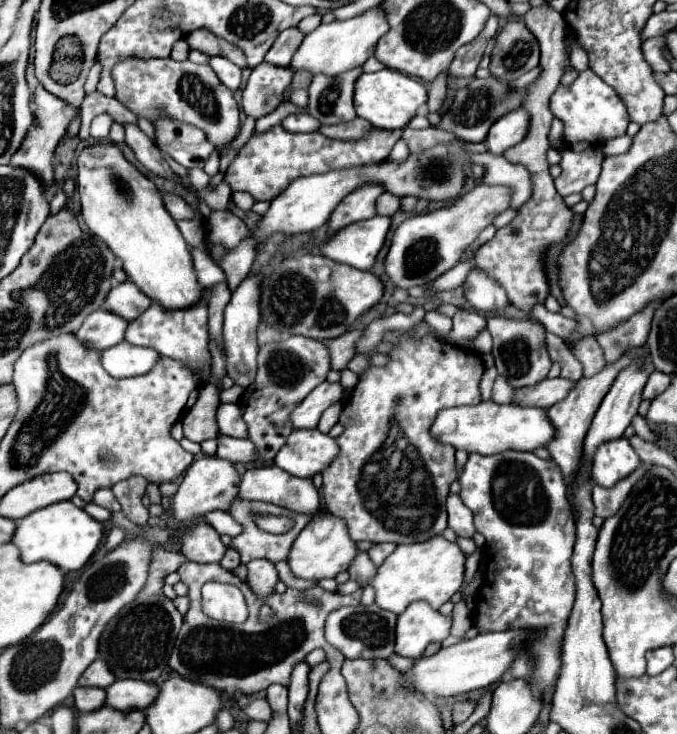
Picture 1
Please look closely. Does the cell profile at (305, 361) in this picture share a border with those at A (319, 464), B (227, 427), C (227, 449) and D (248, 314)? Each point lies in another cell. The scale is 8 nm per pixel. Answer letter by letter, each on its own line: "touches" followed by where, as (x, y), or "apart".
A: touches (283, 444)
B: touches (243, 420)
C: touches (253, 447)
D: touches (256, 368)

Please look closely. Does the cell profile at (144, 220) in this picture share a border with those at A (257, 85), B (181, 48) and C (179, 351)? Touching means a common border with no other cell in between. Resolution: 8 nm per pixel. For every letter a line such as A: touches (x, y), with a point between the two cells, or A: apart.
A: apart
B: apart
C: touches (179, 309)

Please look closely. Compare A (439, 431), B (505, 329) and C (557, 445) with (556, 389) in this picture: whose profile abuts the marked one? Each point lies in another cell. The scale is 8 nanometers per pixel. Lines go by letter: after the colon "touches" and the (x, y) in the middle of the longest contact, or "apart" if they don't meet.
A: touches (531, 406)
B: touches (532, 385)
C: touches (564, 397)

